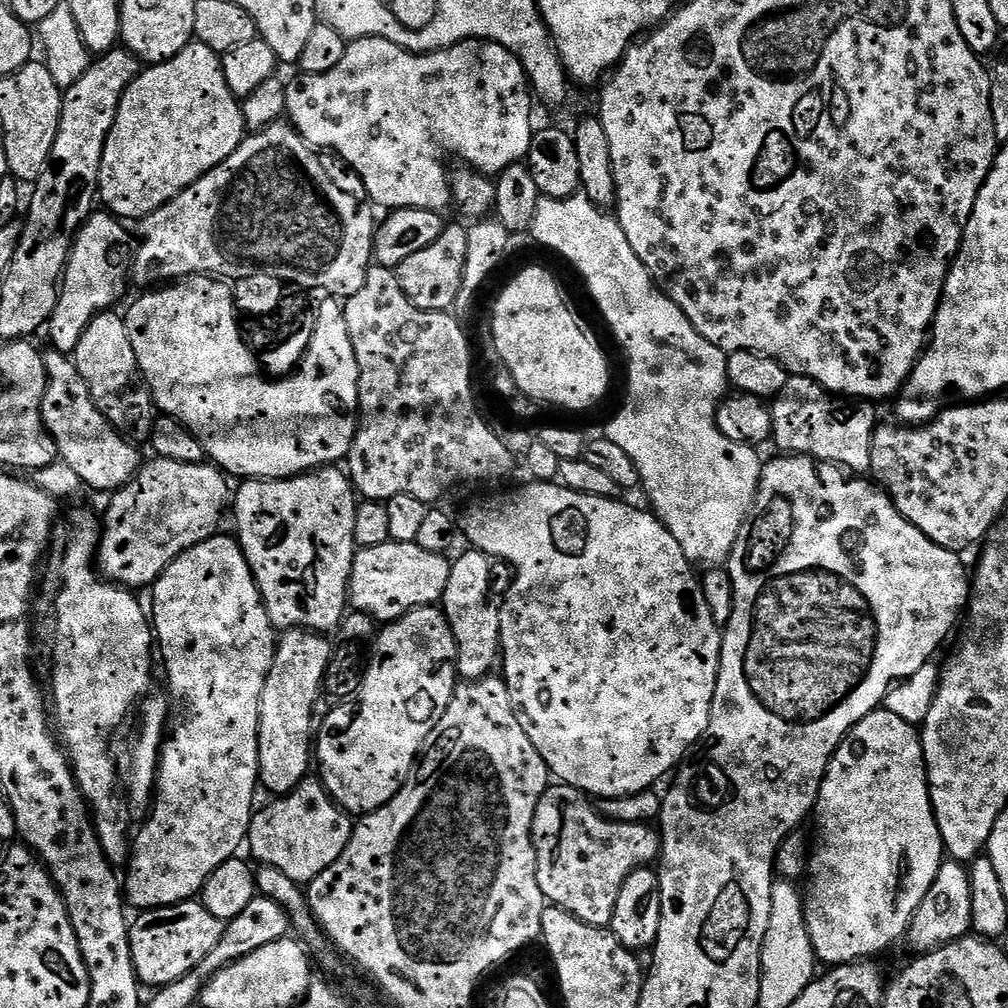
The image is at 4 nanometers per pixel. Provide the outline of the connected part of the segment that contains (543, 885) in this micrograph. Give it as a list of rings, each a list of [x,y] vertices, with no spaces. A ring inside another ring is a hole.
[[[559,782],[549,786],[538,802],[532,823],[532,841],[536,847],[538,886],[545,901],[595,928],[611,925],[618,894],[633,870],[655,865],[660,859],[660,833],[655,827],[608,820],[585,793]]]

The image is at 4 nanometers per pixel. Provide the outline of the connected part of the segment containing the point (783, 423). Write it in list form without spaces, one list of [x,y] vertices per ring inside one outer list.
[[[792,376],[786,382],[784,389],[776,395],[770,404],[772,410],[772,440],[774,444],[780,447],[779,451],[784,454],[791,454],[793,456],[812,456],[815,460],[825,460],[828,464],[839,464],[841,468],[847,470],[852,474],[864,474],[870,469],[870,450],[874,442],[874,434],[878,427],[878,419],[876,420],[876,407],[873,401],[863,398],[845,398],[839,394],[827,392],[821,384],[815,382],[808,376]]]

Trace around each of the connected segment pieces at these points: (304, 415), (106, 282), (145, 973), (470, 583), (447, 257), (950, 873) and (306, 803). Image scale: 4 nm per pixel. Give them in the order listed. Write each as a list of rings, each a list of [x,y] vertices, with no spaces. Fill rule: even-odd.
[[[190,276],[177,279],[169,283],[161,292],[148,292],[140,296],[126,311],[128,321],[128,333],[130,334],[130,346],[134,346],[134,354],[138,358],[140,372],[144,375],[144,382],[152,391],[152,400],[157,409],[165,416],[173,416],[179,424],[184,424],[198,438],[198,442],[204,448],[205,457],[215,464],[221,472],[229,477],[251,478],[254,480],[287,480],[290,476],[299,476],[305,472],[317,468],[335,465],[343,461],[348,455],[350,446],[356,437],[358,423],[358,358],[354,354],[354,346],[350,342],[350,330],[346,330],[346,318],[344,306],[339,299],[321,299],[318,310],[318,326],[316,328],[316,340],[312,340],[312,349],[308,352],[308,360],[304,364],[304,372],[300,376],[287,380],[285,384],[272,384],[271,386],[258,374],[258,361],[250,358],[249,341],[242,334],[236,333],[236,324],[232,324],[232,304],[228,304],[228,288],[224,281],[211,276]]]
[[[96,210],[77,232],[72,242],[72,252],[68,256],[68,264],[64,267],[60,297],[52,319],[46,325],[46,333],[52,339],[51,347],[55,351],[75,353],[78,342],[92,319],[100,312],[109,311],[123,298],[128,272],[124,269],[123,254],[116,252],[128,240],[123,227],[125,225],[111,212]]]
[[[199,899],[183,900],[181,904],[172,904],[168,908],[153,908],[139,913],[131,921],[130,954],[134,958],[134,970],[141,985],[159,990],[178,982],[190,974],[222,942],[225,921],[214,918],[210,910]]]
[[[467,550],[460,557],[452,560],[450,582],[446,582],[442,607],[444,617],[450,622],[450,630],[456,643],[456,671],[461,681],[481,680],[484,676],[493,675],[495,666],[501,659],[500,651],[500,609],[501,605],[492,601],[492,567],[494,561],[484,552]]]
[[[449,223],[444,229],[442,238],[426,246],[426,250],[418,250],[418,254],[406,258],[406,262],[402,262],[394,270],[406,298],[410,298],[410,302],[414,302],[418,310],[446,312],[455,305],[458,290],[462,290],[468,253],[466,250],[468,228],[463,223],[460,224]]]
[[[945,859],[938,874],[932,877],[930,890],[926,898],[917,904],[912,923],[908,925],[906,940],[913,948],[913,953],[923,954],[944,948],[956,940],[963,940],[972,932],[972,915],[970,914],[970,878],[969,869],[961,861]]]
[[[306,778],[293,792],[271,802],[273,804],[266,805],[264,809],[261,807],[252,817],[247,851],[252,851],[251,859],[261,860],[259,863],[263,867],[282,870],[286,878],[306,886],[318,878],[318,874],[322,874],[322,870],[326,870],[342,850],[346,850],[354,827],[353,817],[334,803],[316,778]]]

